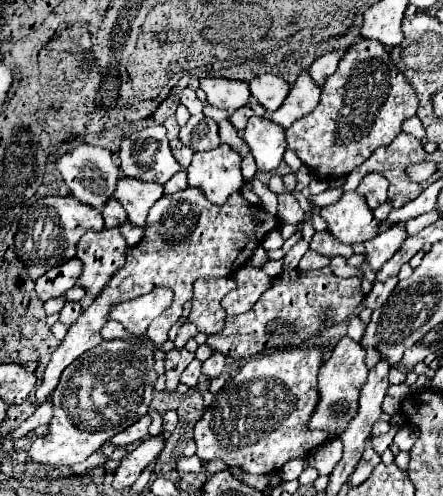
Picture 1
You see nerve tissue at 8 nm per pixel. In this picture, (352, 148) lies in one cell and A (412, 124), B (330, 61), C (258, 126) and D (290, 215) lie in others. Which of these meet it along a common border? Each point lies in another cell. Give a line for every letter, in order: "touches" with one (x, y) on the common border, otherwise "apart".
A: touches (406, 120)
B: touches (334, 71)
C: touches (286, 139)
D: apart

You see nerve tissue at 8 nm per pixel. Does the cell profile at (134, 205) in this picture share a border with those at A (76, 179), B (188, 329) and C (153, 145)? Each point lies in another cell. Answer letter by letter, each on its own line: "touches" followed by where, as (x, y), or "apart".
A: touches (115, 186)
B: apart
C: touches (142, 180)

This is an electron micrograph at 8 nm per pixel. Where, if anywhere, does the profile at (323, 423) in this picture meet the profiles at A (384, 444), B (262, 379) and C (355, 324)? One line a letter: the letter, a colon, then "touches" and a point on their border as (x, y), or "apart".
A: apart
B: touches (316, 404)
C: touches (352, 339)

